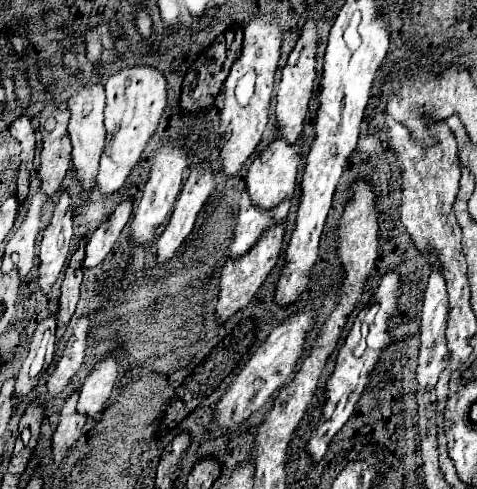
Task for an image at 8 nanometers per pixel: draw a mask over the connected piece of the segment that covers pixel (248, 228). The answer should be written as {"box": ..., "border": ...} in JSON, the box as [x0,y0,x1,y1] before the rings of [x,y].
{"box":[231,190,293,256],"border":[[[247,190],[241,192],[239,218],[235,226],[235,240],[231,244],[231,256],[245,254],[257,242],[257,238],[263,234],[267,226],[277,224],[287,216],[291,204],[293,204],[293,196],[279,202],[275,210],[255,210],[255,206],[251,206],[251,200],[247,198]]]}

